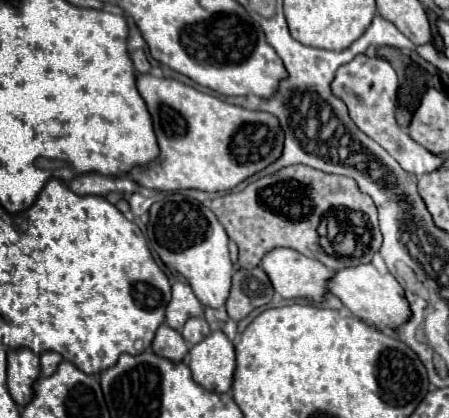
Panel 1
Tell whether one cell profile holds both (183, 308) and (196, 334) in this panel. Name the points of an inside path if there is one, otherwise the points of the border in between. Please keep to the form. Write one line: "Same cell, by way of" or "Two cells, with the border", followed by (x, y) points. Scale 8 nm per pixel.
Two cells, with the border (180, 331), (183, 329), (185, 322), (187, 322), (189, 318), (204, 317)

